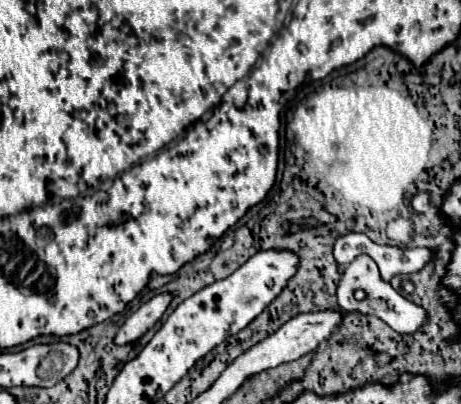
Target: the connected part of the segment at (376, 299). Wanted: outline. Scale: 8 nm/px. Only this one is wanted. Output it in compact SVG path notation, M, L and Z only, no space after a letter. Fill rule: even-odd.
M366 254L358 256L356 260L352 260L344 268L336 296L338 296L338 306L342 306L342 310L346 310L346 312L374 314L374 316L382 318L386 324L390 324L400 334L414 334L424 324L428 324L428 312L422 306L418 306L414 302L408 302L404 298L394 298L394 288L382 280L380 270L376 268L376 262L370 256L366 256ZM356 290L364 290L366 292L366 298L362 302L358 302L354 298Z

